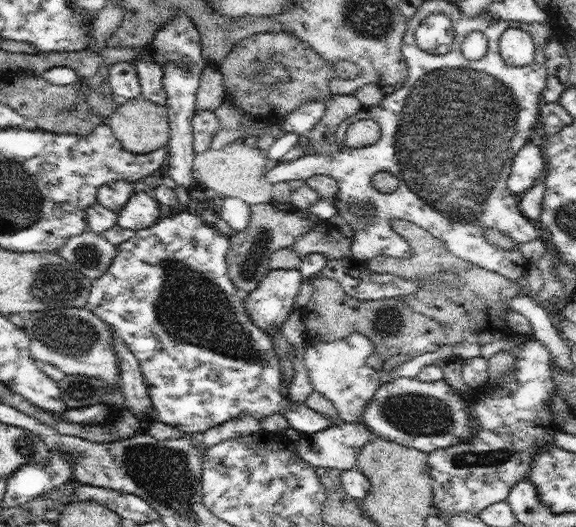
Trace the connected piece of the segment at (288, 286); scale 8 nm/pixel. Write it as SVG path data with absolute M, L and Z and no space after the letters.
M296 268L274 269L245 298L250 320L271 339L292 312L303 276Z

